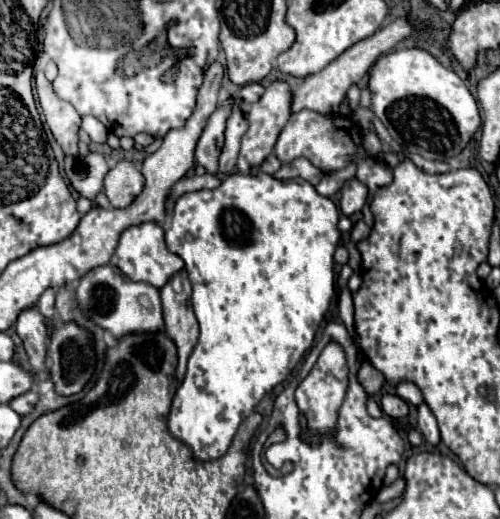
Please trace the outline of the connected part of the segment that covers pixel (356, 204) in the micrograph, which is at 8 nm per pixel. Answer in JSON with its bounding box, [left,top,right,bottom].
[340,178,366,216]

